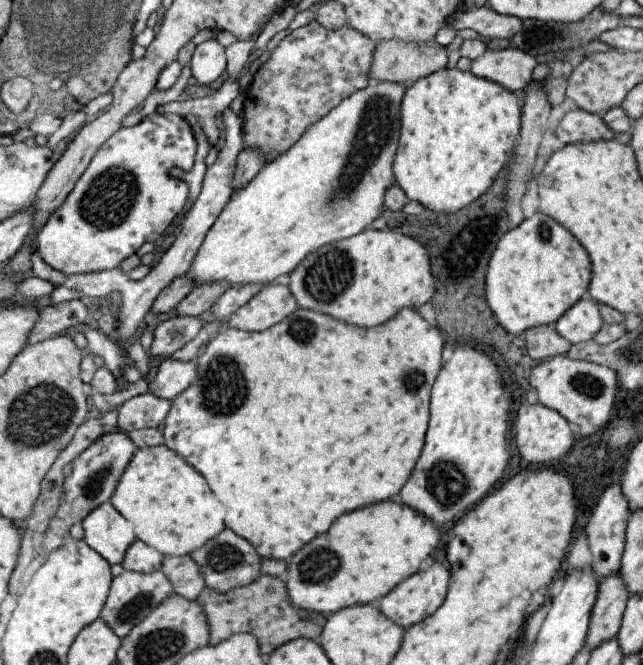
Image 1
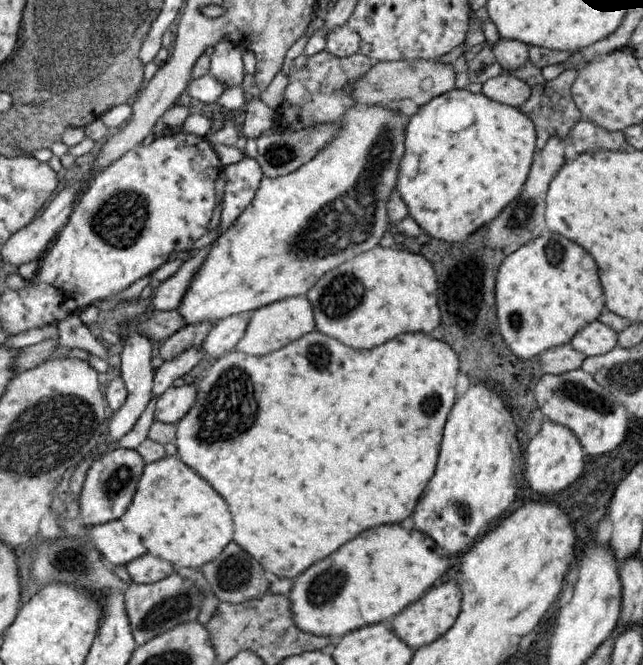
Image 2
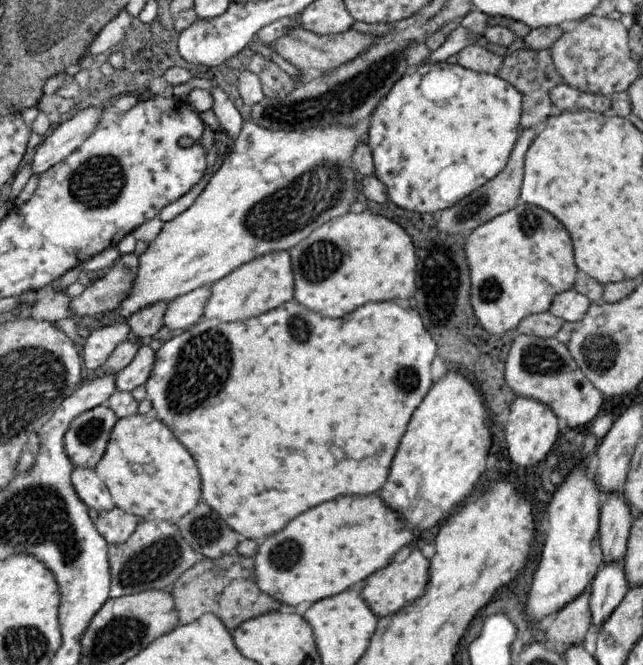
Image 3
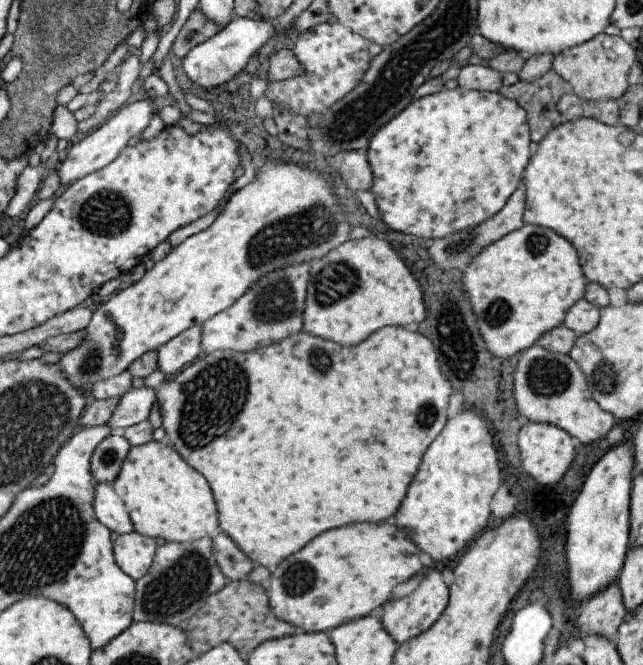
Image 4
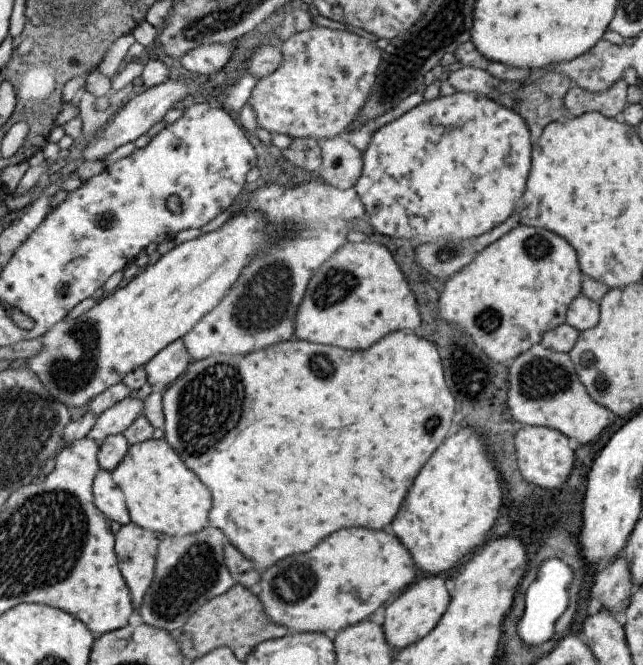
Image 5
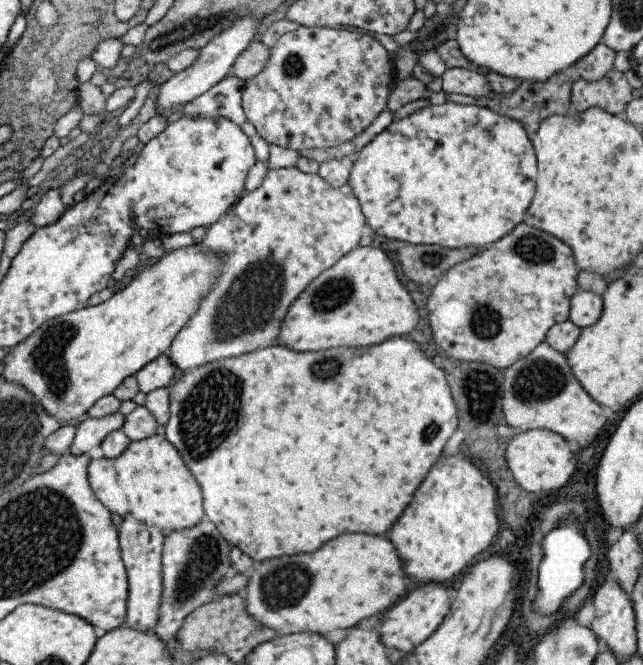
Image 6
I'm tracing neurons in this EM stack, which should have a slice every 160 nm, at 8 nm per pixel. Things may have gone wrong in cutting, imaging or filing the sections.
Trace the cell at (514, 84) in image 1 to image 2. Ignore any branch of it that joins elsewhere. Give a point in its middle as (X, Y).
(506, 89)

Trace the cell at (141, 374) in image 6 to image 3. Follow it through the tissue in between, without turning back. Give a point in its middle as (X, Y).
(183, 312)

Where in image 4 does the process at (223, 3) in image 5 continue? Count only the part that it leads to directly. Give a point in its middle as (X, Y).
(197, 29)

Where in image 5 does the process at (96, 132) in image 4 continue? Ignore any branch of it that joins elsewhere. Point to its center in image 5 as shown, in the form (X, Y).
(144, 110)

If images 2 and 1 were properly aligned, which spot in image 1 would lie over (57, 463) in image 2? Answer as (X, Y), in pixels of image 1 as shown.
(45, 448)

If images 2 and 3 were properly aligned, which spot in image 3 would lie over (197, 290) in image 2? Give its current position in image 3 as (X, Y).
(175, 249)

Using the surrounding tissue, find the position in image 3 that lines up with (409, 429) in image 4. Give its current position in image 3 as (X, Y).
(394, 409)

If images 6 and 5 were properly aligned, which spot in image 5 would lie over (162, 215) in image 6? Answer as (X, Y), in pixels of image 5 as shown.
(162, 215)

